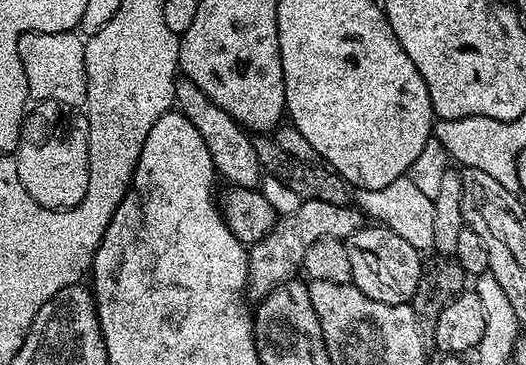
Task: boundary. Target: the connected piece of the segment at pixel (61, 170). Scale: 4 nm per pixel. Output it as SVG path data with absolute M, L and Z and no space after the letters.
M41 107L35 111L34 116L27 120L23 130L22 156L20 157L19 169L22 173L23 182L31 190L32 196L40 200L43 204L52 207L66 207L74 204L75 201L81 202L81 197L86 187L86 153L84 152L83 127L75 125L69 138L58 138L54 134L55 110L53 107Z

